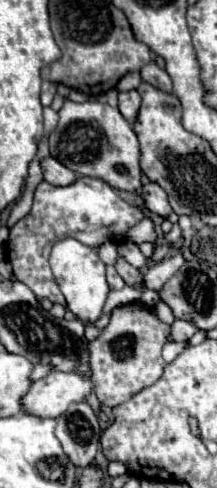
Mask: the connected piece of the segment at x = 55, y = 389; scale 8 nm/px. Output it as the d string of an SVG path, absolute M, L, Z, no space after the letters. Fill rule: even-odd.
M53 371L29 387L29 391L21 397L21 407L27 415L57 419L61 413L67 411L69 403L89 397L91 391L93 383L89 373L81 379L81 375L77 375L75 371Z

